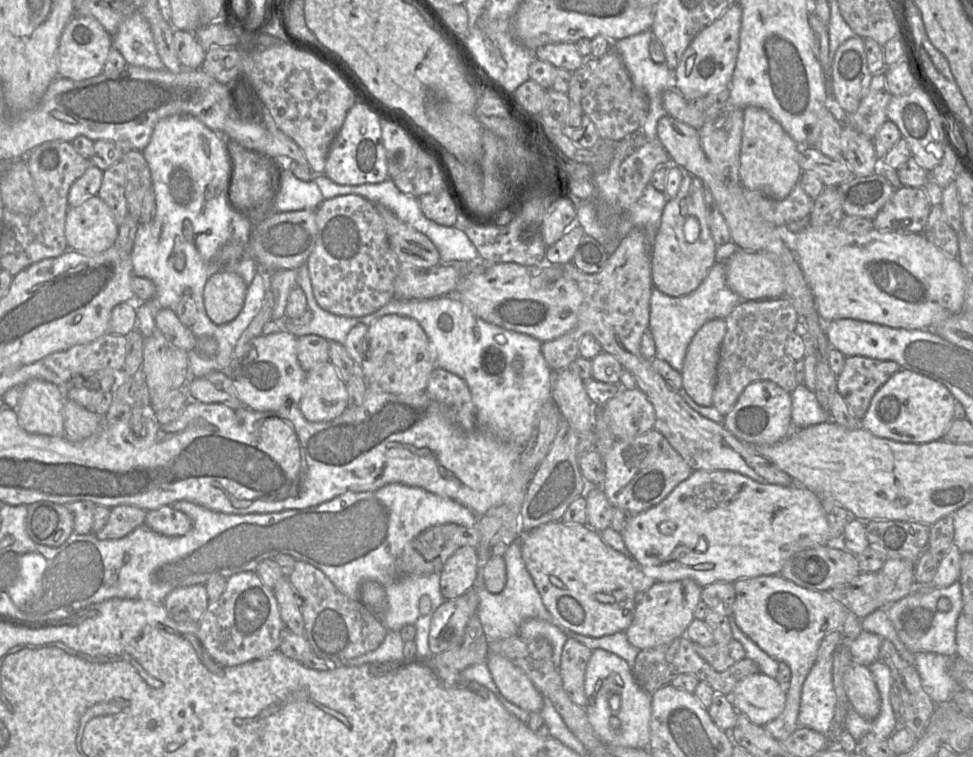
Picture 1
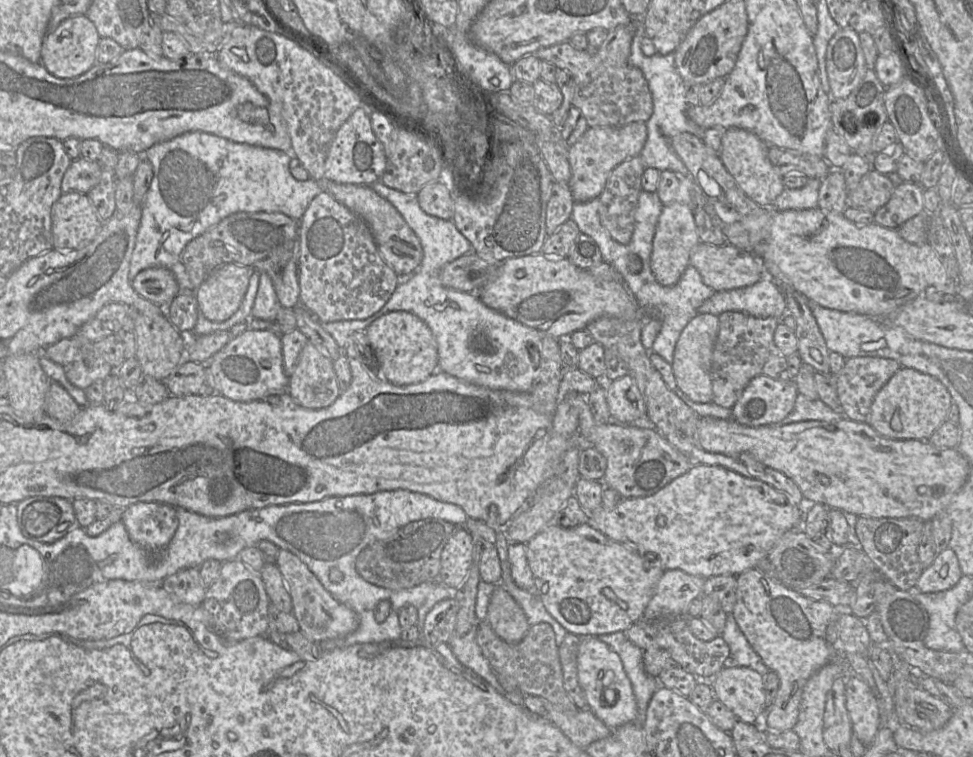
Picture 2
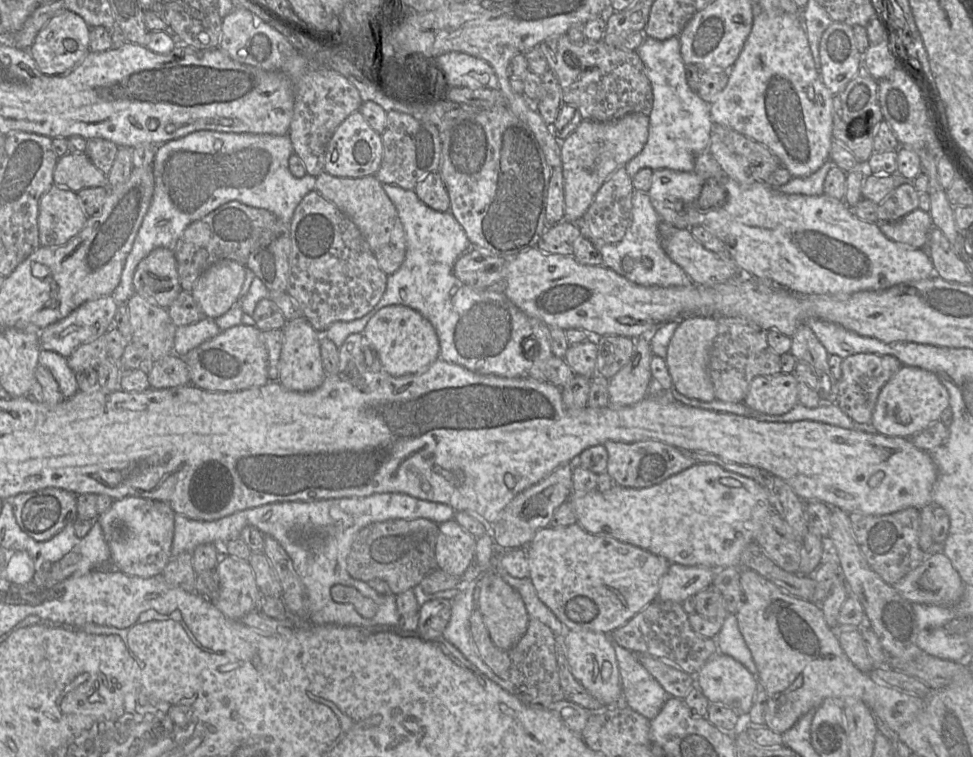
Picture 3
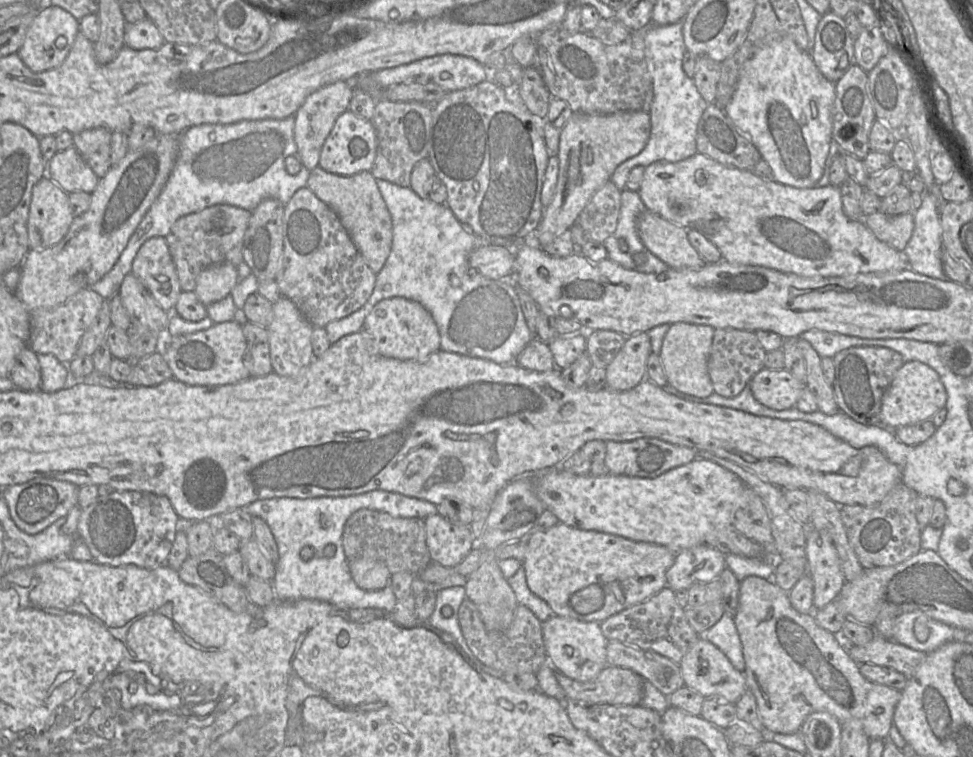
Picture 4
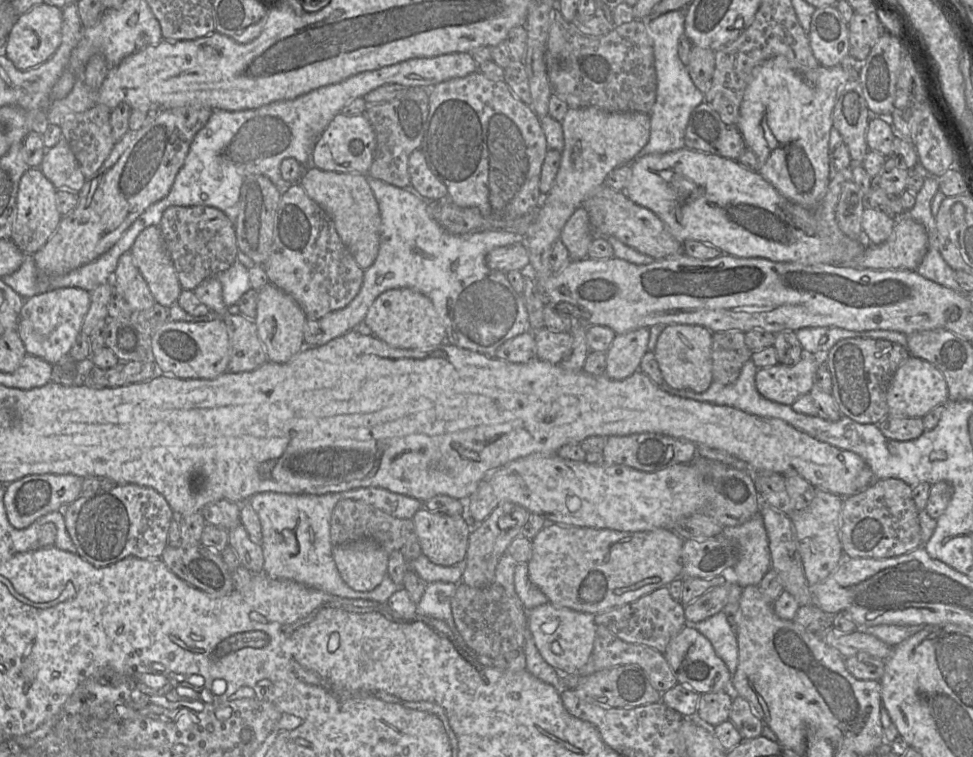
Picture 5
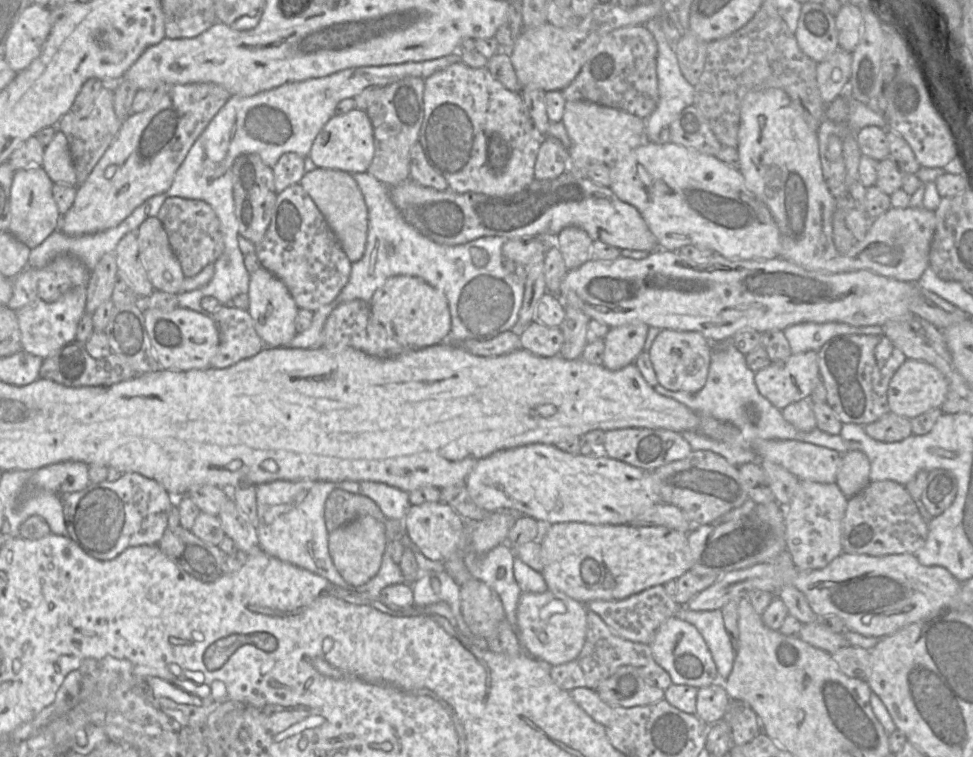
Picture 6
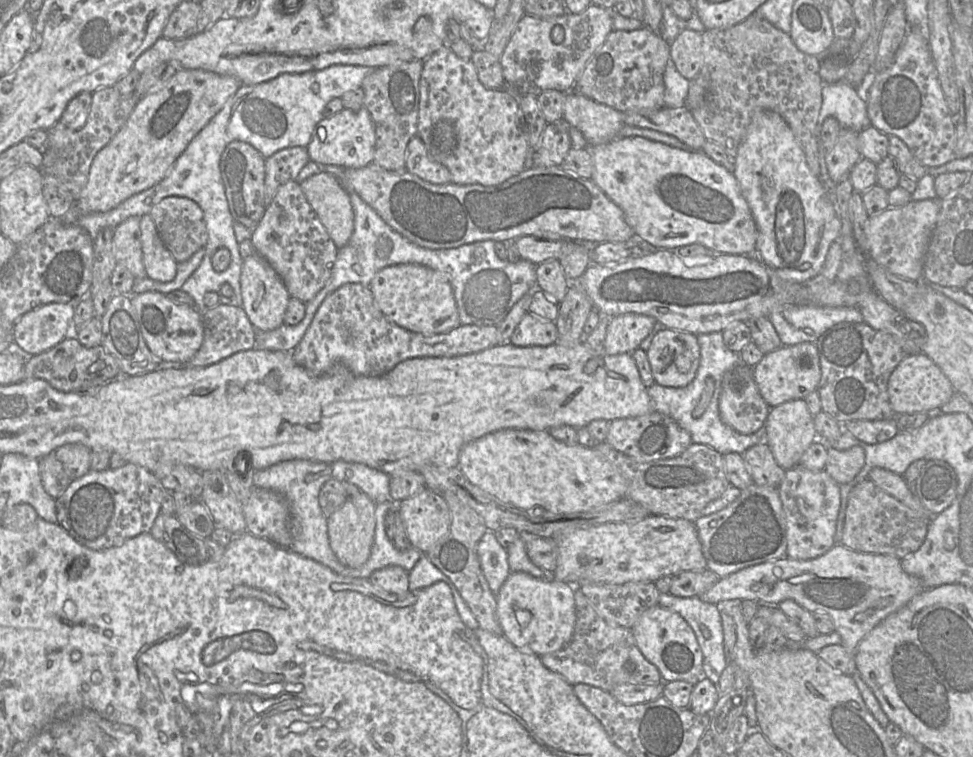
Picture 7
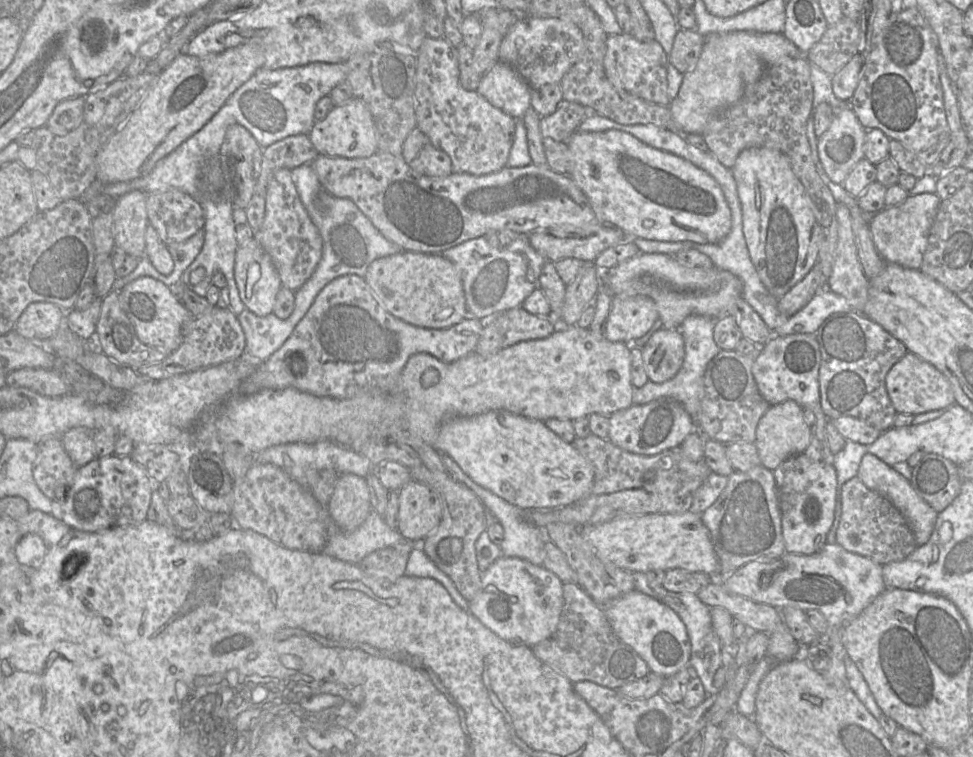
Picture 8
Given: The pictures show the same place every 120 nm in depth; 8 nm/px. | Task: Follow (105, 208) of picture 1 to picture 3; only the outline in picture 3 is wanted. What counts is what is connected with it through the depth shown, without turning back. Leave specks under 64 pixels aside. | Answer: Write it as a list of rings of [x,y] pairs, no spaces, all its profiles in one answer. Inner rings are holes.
[[[52,185],[39,200],[40,245],[58,247],[66,244],[83,229],[87,219],[76,192]]]

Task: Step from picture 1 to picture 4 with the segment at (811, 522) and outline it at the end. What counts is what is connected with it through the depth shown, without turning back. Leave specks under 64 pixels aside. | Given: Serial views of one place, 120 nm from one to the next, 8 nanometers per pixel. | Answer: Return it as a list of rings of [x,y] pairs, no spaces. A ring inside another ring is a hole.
[[[703,458],[672,468],[656,478],[631,477],[609,474],[595,477],[575,475],[562,468],[550,469],[534,481],[534,491],[553,512],[560,523],[581,530],[594,530],[625,537],[634,541],[663,545],[673,552],[680,552],[699,544],[705,544],[706,536],[726,526],[733,526],[733,517],[740,507],[740,496],[745,483],[733,472],[714,461]]]

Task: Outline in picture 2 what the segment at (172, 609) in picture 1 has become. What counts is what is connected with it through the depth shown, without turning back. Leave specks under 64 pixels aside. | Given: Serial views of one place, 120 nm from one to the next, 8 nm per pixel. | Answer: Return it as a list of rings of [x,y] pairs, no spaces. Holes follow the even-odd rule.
[[[195,567],[182,569],[168,576],[162,581],[162,587],[176,600],[192,606],[201,606],[207,589]]]

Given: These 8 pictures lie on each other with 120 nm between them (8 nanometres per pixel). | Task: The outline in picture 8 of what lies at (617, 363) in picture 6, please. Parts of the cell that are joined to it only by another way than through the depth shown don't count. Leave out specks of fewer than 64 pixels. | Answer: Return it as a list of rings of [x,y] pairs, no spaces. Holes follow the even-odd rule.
[[[645,296],[613,297],[605,338],[630,344],[644,336],[659,319],[655,302]]]

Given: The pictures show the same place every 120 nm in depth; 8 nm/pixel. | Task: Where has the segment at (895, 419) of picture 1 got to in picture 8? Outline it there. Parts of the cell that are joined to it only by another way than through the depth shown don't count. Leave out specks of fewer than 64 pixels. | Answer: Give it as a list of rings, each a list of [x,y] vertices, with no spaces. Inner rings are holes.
[[[907,352],[887,373],[886,388],[898,413],[918,415],[947,409],[956,403],[953,388],[944,374],[912,352]]]

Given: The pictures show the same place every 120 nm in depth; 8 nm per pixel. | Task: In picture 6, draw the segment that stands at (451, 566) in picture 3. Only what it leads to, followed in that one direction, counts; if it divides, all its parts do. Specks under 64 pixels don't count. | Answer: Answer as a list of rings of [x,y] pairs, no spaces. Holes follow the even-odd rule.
[[[426,502],[411,505],[403,520],[403,529],[407,538],[427,559],[444,562],[457,550],[464,531],[464,519],[446,503]]]

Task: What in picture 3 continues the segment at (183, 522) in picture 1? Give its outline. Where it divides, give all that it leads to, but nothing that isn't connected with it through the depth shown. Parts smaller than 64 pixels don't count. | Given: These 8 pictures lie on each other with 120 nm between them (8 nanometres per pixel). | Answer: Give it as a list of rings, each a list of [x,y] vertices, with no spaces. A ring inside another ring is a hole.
[[[127,496],[114,500],[111,507],[98,515],[100,524],[111,553],[110,568],[125,574],[149,578],[160,575],[171,557],[171,547],[175,528],[175,513],[165,502],[142,497]]]

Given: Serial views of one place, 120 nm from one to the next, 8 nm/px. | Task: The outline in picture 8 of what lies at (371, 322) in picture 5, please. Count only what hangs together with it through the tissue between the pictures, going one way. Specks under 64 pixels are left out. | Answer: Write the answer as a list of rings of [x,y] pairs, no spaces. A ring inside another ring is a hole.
[[[401,251],[374,260],[363,278],[385,310],[410,325],[447,329],[469,317],[460,273],[441,254]]]

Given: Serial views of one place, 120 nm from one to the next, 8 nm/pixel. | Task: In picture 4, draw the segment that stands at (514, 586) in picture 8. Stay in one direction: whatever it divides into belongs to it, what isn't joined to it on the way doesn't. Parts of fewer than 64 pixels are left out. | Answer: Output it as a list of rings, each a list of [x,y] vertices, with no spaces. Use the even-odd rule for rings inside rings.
[[[553,615],[542,622],[542,634],[548,662],[554,671],[560,671],[571,679],[587,682],[594,679],[607,665],[608,639],[603,635],[601,622],[580,621]]]

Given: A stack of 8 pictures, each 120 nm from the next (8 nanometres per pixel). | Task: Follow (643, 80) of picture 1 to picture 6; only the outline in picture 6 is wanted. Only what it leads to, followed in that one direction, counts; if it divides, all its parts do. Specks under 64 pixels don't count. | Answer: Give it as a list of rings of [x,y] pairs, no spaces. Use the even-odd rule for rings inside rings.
[[[660,18],[650,19],[645,23],[645,27],[654,36],[657,46],[657,80],[659,101],[655,110],[646,119],[646,141],[660,142],[660,133],[663,128],[668,128],[673,120],[688,106],[694,103],[694,86],[692,86],[683,76],[675,51],[668,44],[665,34],[661,28]]]

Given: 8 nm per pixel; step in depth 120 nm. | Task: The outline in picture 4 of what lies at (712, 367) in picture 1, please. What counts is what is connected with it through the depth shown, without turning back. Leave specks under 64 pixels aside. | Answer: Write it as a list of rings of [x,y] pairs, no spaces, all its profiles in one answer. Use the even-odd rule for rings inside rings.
[[[678,322],[671,325],[664,336],[659,353],[669,385],[682,393],[700,398],[714,393],[708,372],[708,359],[714,331],[712,326],[702,324]]]

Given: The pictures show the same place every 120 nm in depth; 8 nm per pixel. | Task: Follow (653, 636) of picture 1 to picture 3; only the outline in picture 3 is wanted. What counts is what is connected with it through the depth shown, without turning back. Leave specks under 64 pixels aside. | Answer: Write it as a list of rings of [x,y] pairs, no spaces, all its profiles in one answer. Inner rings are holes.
[[[671,563],[660,582],[657,599],[682,603],[712,584],[715,572],[707,566]]]

